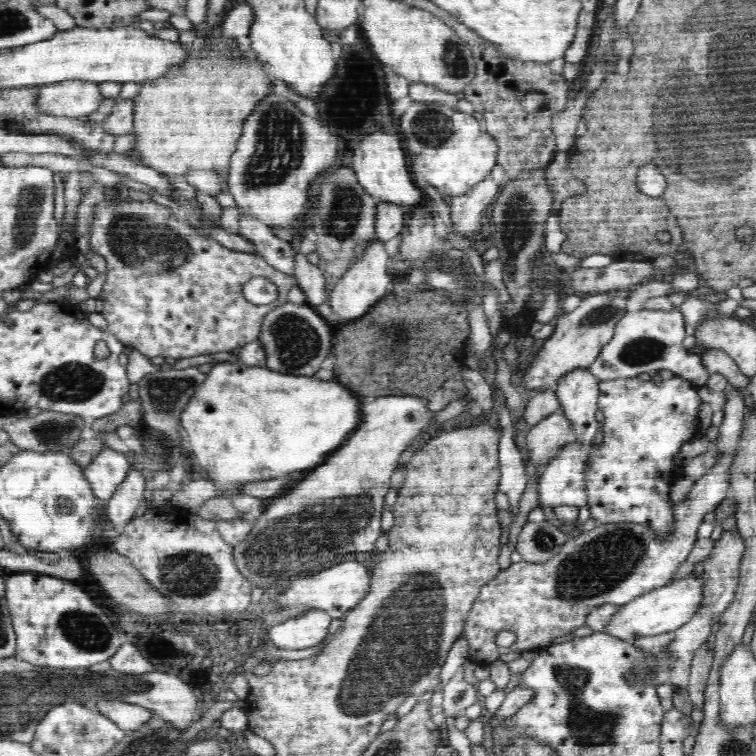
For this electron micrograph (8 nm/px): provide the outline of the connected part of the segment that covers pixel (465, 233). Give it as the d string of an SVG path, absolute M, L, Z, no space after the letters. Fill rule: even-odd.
M491 174L480 182L472 186L466 194L452 198L450 200L450 216L452 218L452 228L456 236L462 236L472 243L472 239L478 238L482 232L480 220L484 210L493 204L498 196L502 184L494 181Z

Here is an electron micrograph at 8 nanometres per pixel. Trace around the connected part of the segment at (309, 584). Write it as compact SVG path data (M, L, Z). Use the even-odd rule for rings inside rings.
M348 560L348 562L340 562L335 564L328 570L312 574L312 576L296 576L290 580L288 590L284 590L278 596L278 608L288 608L288 606L298 606L302 604L302 608L319 609L326 611L332 618L343 618L346 613L356 608L360 604L364 596L368 594L370 575L372 574L368 562L356 562L356 560Z

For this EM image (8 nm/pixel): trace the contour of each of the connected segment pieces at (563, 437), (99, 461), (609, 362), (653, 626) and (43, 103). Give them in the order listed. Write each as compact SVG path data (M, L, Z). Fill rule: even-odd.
M562 408L554 414L547 416L537 425L530 427L527 434L526 446L528 450L529 472L541 473L544 467L553 459L554 455L565 445L574 440L574 429L572 429L571 419L564 415Z
M105 448L84 469L84 477L91 483L96 498L106 502L126 478L130 470L129 457L124 453Z
M679 307L669 311L629 309L616 323L613 337L602 347L600 354L588 369L601 382L616 381L622 377L636 377L644 372L666 369L691 381L697 388L703 387L711 374L704 368L700 356L689 353L682 345L688 332Z
M686 575L684 579L675 580L648 594L634 598L611 619L607 628L602 630L615 638L623 639L625 642L633 642L642 636L656 636L680 628L703 609L703 602L706 601L706 580L702 575Z
M65 81L39 86L34 105L40 113L52 117L78 119L92 115L102 102L98 83Z

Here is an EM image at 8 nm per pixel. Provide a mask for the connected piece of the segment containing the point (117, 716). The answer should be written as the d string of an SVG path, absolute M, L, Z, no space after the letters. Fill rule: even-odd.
M98 700L96 702L97 711L111 718L122 730L140 730L146 722L150 722L155 714L150 710L116 700Z

